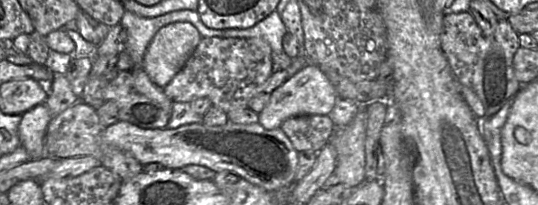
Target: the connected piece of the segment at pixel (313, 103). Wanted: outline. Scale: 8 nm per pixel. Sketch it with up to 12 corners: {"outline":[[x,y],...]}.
{"outline":[[318,66],[272,92],[258,114],[266,130],[291,117],[328,115],[336,92]]}

